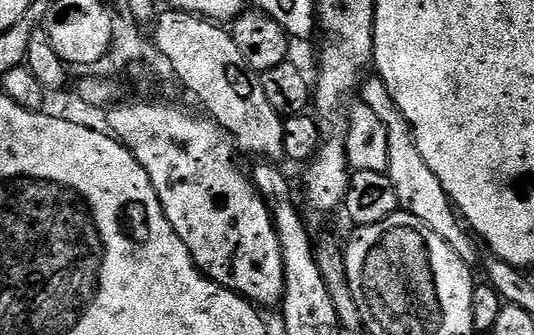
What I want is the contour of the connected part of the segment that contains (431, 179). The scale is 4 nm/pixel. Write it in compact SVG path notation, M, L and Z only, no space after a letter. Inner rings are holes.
M377 73L372 74L372 79L367 77L362 80L362 91L362 103L369 105L369 109L377 113L381 125L385 125L385 133L389 133L389 165L385 173L389 181L393 181L393 189L397 189L397 201L400 208L408 211L413 217L417 217L417 221L429 225L429 229L433 229L437 237L441 237L451 246L453 253L457 253L457 257L461 257L469 265L475 265L479 259L479 251L471 244L472 236L465 230L441 181L437 181L437 173L433 173L433 169L425 165L425 157L421 157L421 149L417 149L415 133L405 113L397 109L397 101L393 101L393 93L389 93L385 81Z

